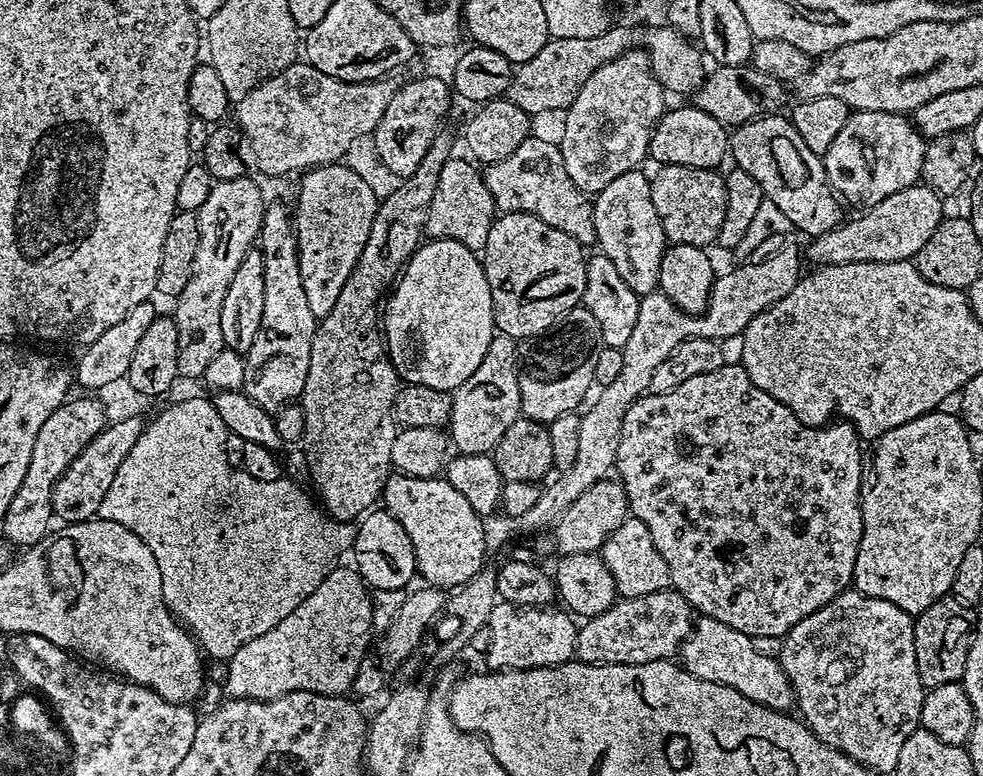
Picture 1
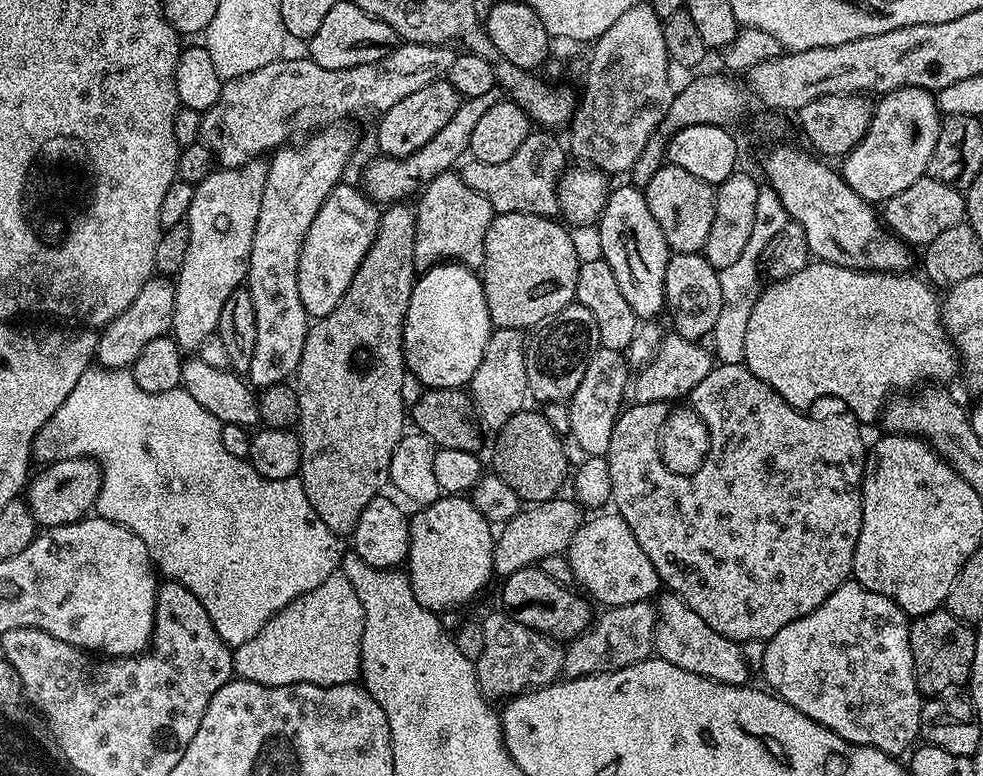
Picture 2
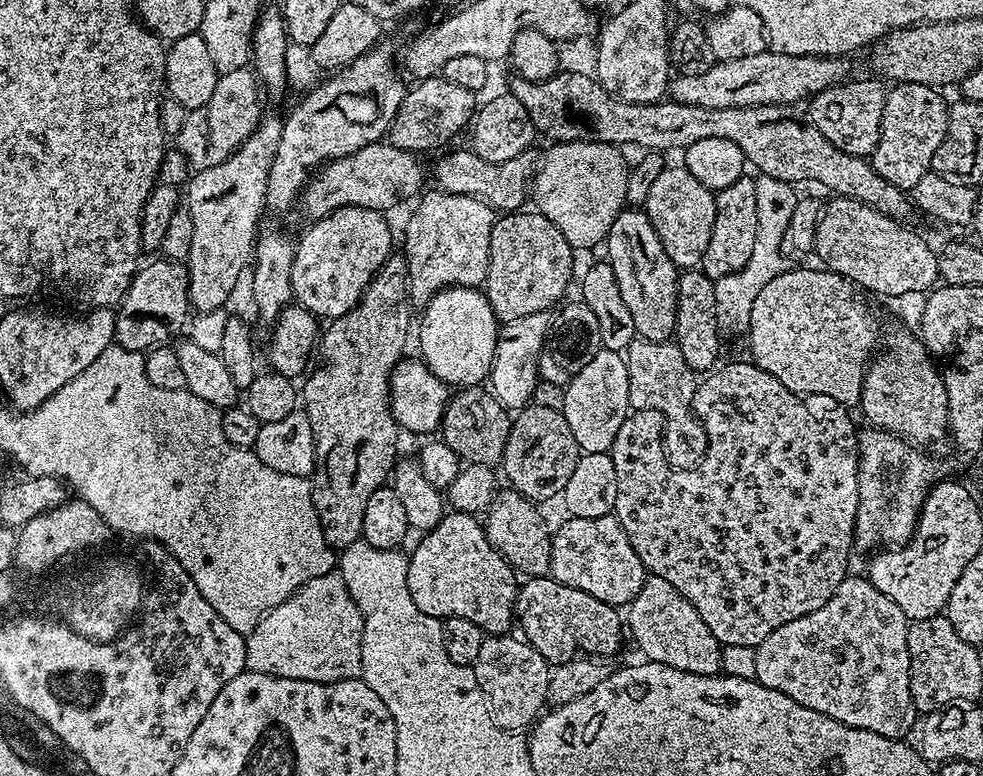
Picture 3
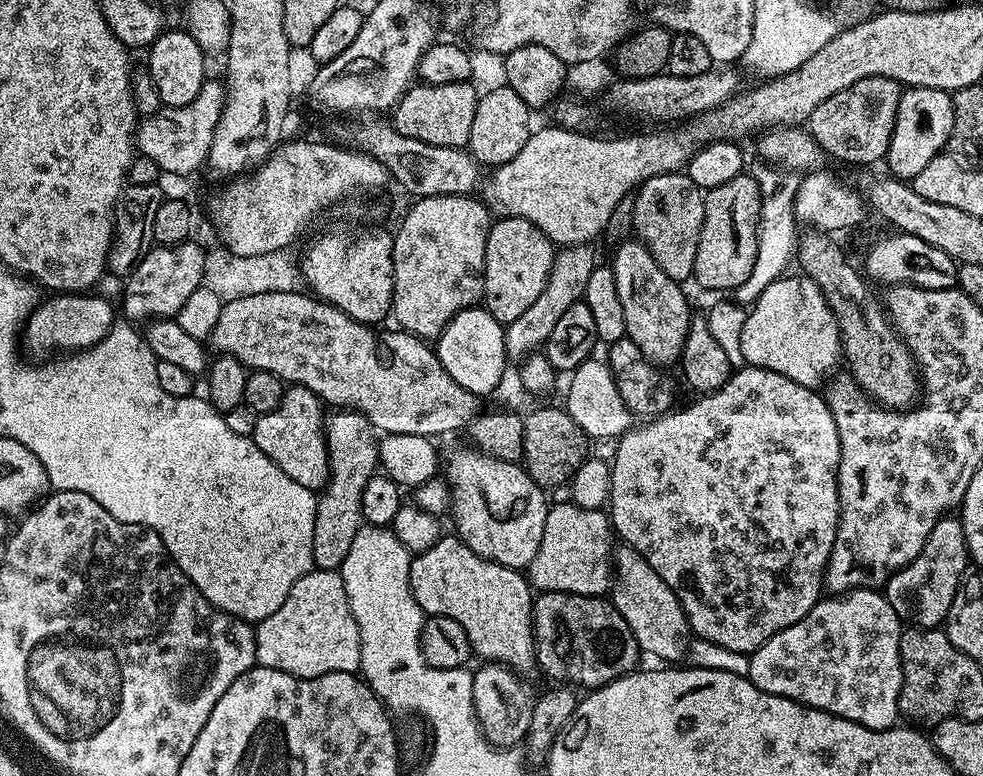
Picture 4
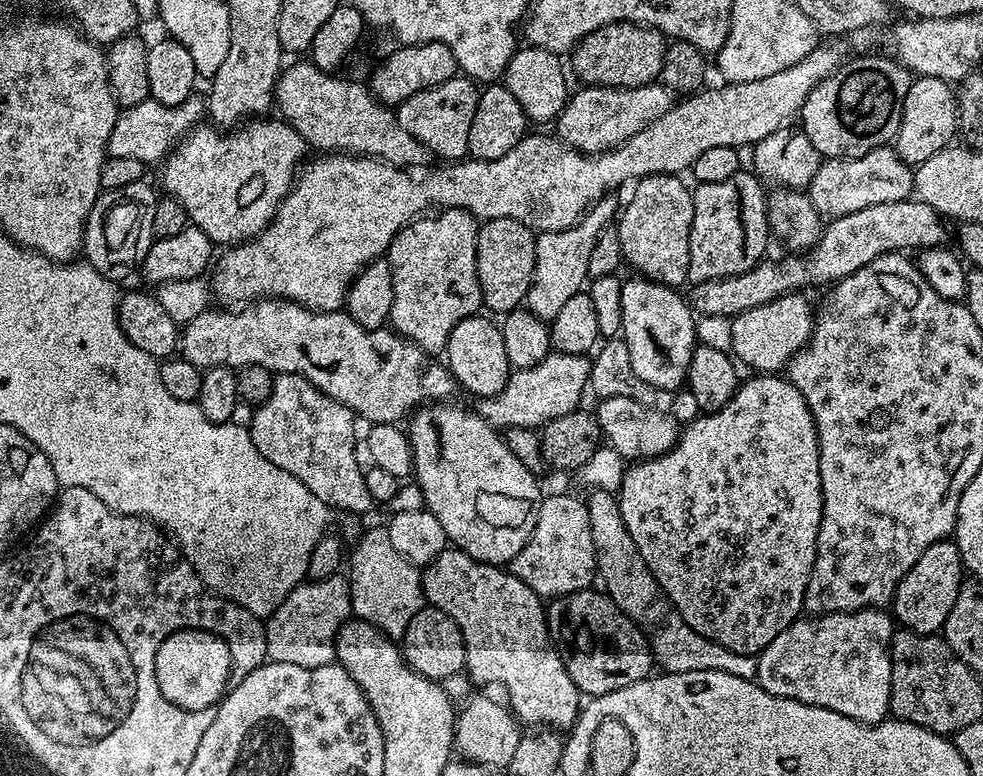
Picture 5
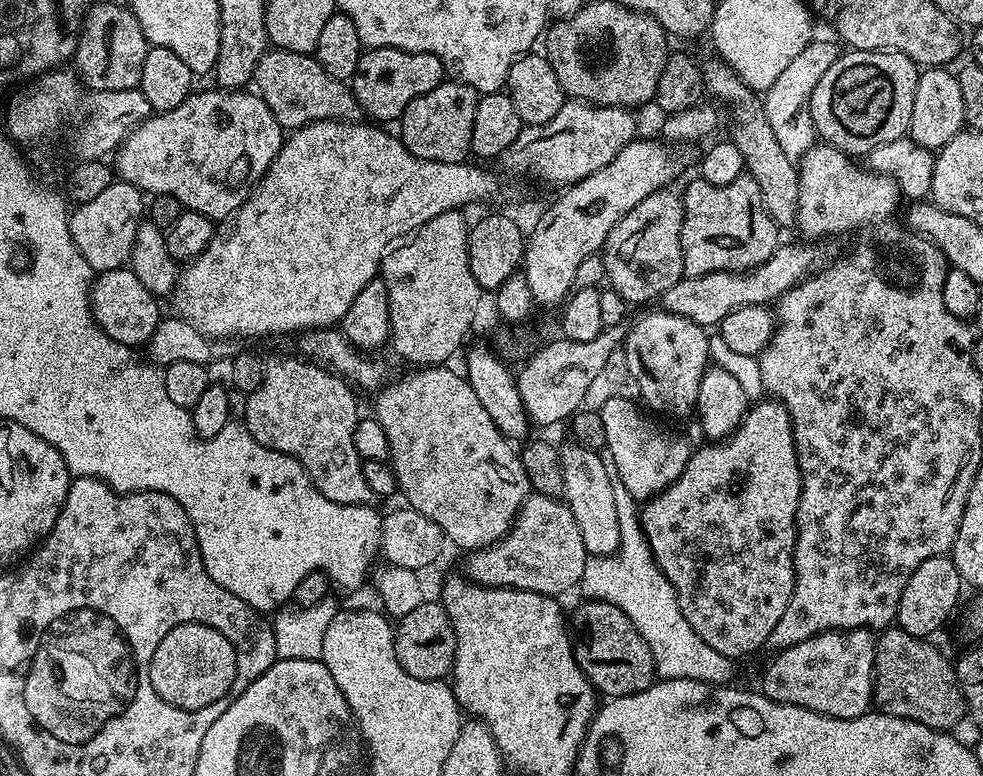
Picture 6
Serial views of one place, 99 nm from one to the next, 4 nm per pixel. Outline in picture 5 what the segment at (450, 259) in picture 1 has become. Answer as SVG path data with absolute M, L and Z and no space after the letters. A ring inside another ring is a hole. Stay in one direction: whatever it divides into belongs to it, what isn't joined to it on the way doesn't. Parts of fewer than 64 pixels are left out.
M484 314L468 316L454 330L448 339L446 367L461 389L473 392L473 397L496 396L504 389L510 375L510 365L506 358L506 346L497 325L492 325Z

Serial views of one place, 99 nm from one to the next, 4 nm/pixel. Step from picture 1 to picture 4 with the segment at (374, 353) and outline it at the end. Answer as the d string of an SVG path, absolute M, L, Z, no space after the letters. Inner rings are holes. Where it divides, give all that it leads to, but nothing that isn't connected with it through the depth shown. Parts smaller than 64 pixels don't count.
M336 410L327 417L324 437L328 439L328 483L316 502L312 562L316 568L337 571L346 562L346 553L354 542L354 534L364 524L362 492L366 482L377 475L380 445L377 433L360 412Z

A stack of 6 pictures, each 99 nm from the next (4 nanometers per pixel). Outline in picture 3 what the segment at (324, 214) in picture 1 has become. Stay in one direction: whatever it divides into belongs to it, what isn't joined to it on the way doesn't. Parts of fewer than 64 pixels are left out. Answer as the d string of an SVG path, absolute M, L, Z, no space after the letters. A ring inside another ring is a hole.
M346 206L309 223L304 237L296 244L296 257L292 263L292 294L295 303L317 318L328 316L329 321L351 311L362 298L370 281L376 277L376 273L388 261L389 256L393 255L392 228L388 225L388 218L385 213L366 210L362 206Z

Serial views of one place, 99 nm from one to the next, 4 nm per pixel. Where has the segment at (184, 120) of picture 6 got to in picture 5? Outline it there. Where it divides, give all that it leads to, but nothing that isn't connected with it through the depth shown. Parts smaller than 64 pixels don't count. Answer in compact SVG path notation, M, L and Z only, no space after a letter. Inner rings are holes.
M252 118L243 126L237 126L231 130L221 130L211 123L201 122L177 139L174 147L163 157L162 163L159 165L159 167L161 166L160 180L164 183L163 191L167 193L167 195L173 196L179 202L186 210L189 221L191 221L195 227L201 228L201 230L212 239L213 245L220 246L220 244L224 244L223 246L235 246L244 243L245 240L252 239L254 236L259 236L260 231L276 216L276 211L280 209L280 204L283 202L285 196L292 191L292 185L298 175L298 169L301 167L305 157L309 155L309 144L304 141L302 134L298 134L298 130L294 130L294 126L290 126L282 118L275 118L276 120L268 119L269 118Z

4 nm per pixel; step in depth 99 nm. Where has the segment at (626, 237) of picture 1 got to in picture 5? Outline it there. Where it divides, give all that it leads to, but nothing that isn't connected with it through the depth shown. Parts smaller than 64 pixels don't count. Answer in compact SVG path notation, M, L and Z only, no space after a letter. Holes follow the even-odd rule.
M625 279L622 283L622 339L626 342L626 350L630 350L634 374L661 393L683 389L688 379L692 351L698 347L697 317L689 301L685 297L683 300L677 289L653 280L632 279L636 280Z

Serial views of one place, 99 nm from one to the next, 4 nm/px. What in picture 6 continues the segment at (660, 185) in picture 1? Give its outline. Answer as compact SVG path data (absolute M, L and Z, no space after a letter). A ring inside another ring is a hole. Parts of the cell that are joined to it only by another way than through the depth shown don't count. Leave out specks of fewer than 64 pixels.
M661 190L642 198L610 230L602 249L604 280L611 291L622 294L629 306L659 301L674 282L684 277L683 217L683 199L672 190Z

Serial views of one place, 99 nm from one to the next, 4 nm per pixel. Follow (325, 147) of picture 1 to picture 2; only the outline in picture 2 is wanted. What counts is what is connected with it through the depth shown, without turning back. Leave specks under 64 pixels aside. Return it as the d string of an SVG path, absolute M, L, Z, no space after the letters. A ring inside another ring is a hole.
M404 42L393 48L392 53L378 62L342 70L330 70L326 66L318 66L310 58L275 60L262 66L262 70L254 70L250 74L234 78L221 87L218 102L214 102L214 106L201 115L200 136L211 148L213 157L223 167L237 168L248 160L263 157L278 148L285 147L293 139L291 136L295 132L305 131L304 133L312 134L325 126L332 126L335 120L346 119L347 116L364 116L367 112L382 114L390 110L394 102L402 102L402 98L414 94L414 90L422 90L422 86L430 86L436 80L445 79L457 57L457 53L451 52L452 50L451 47L442 44Z

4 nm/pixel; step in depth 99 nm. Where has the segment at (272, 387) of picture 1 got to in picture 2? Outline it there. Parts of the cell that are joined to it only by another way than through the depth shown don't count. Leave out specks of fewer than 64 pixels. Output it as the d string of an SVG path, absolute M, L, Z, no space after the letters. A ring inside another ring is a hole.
M332 130L317 131L307 139L305 144L293 143L271 153L267 161L266 190L262 190L262 210L258 210L258 226L254 230L254 242L248 255L246 287L254 302L254 322L258 338L254 338L254 358L250 358L246 376L260 390L295 377L310 327L308 311L302 306L302 298L298 294L298 266L302 246L310 230L310 222L314 222L314 214L318 214L322 202L326 202L337 184L345 179L344 167L347 166L348 159L352 156L352 147L356 144L354 137L335 136Z

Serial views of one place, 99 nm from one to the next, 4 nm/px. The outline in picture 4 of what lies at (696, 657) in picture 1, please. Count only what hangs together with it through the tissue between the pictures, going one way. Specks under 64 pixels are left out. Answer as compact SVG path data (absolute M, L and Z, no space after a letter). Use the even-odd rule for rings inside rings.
M620 546L614 552L614 580L610 589L610 599L613 606L626 618L626 626L630 626L630 634L638 642L641 653L657 656L660 662L680 662L690 652L690 629L688 618L680 600L654 574L650 562L638 554L638 550L627 546Z

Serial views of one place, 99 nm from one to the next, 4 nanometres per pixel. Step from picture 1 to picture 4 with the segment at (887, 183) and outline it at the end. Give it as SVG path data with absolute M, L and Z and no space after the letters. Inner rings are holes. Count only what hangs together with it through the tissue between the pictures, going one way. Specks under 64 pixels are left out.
M905 87L900 94L894 130L886 157L887 171L898 180L910 182L934 157L945 151L954 126L952 93L937 88Z

